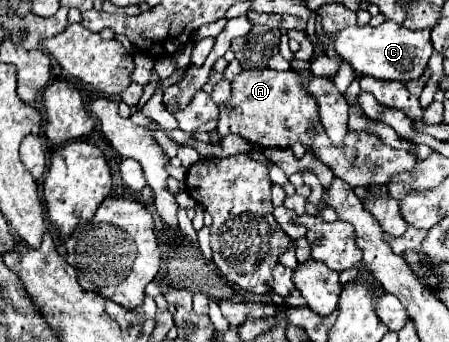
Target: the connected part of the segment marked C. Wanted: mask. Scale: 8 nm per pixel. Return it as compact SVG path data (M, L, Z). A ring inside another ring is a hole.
M385 21L379 27L371 25L347 27L337 33L337 37L333 39L333 47L359 75L369 75L383 81L409 81L421 77L433 53L427 29L411 31L391 21Z

